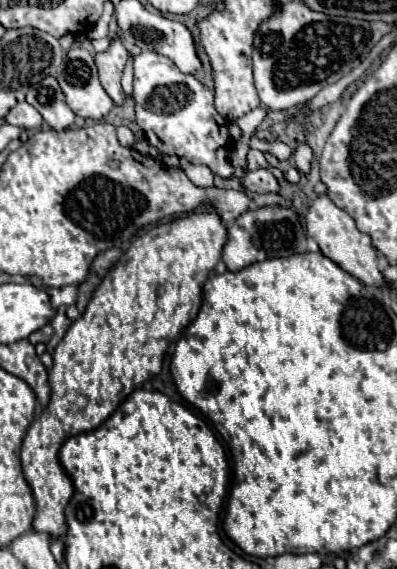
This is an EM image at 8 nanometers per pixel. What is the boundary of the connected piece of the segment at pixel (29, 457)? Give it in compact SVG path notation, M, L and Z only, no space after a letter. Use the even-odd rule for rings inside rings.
M213 212L191 214L173 222L159 223L138 235L131 241L129 250L103 278L91 302L87 304L85 314L71 324L63 340L57 344L53 354L53 368L49 372L51 400L29 426L21 446L23 474L33 490L37 504L33 532L45 532L49 538L63 538L67 534L65 506L73 496L73 482L59 462L59 448L67 438L101 426L101 422L105 422L133 390L141 388L143 382L161 372L163 354L167 352L169 344L193 322L199 312L203 282L221 260L225 240L227 230L221 218Z

